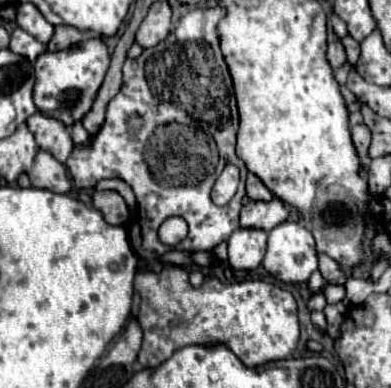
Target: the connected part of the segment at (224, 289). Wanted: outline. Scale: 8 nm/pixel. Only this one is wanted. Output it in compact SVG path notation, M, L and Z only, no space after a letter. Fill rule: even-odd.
M167 266L159 274L147 270L137 272L135 290L141 294L137 320L143 330L143 348L137 360L143 368L157 368L175 350L193 344L225 344L245 366L261 366L269 360L287 358L299 342L295 298L291 292L269 282L223 284L217 278L207 278L201 288L193 288L187 270ZM175 318L183 318L185 324L171 328L169 322Z

